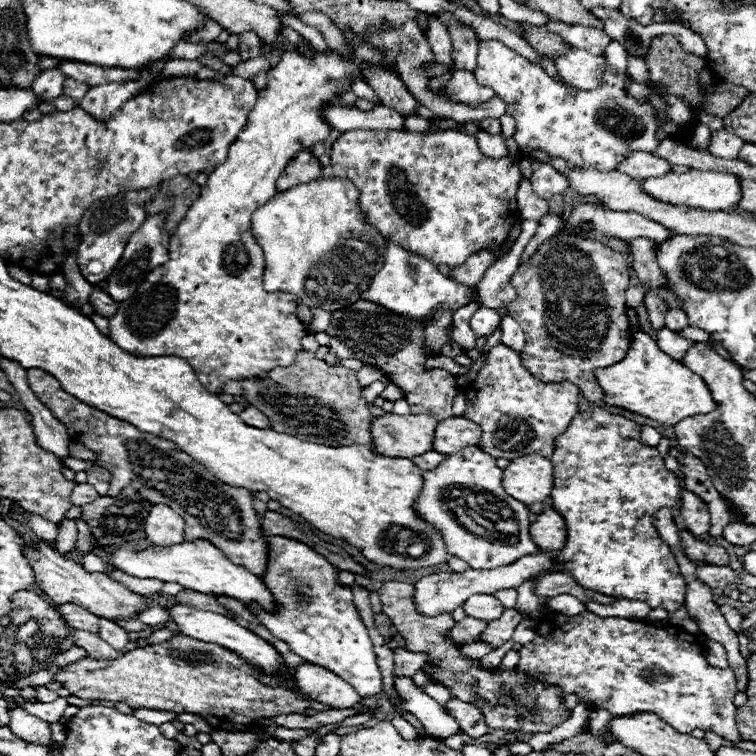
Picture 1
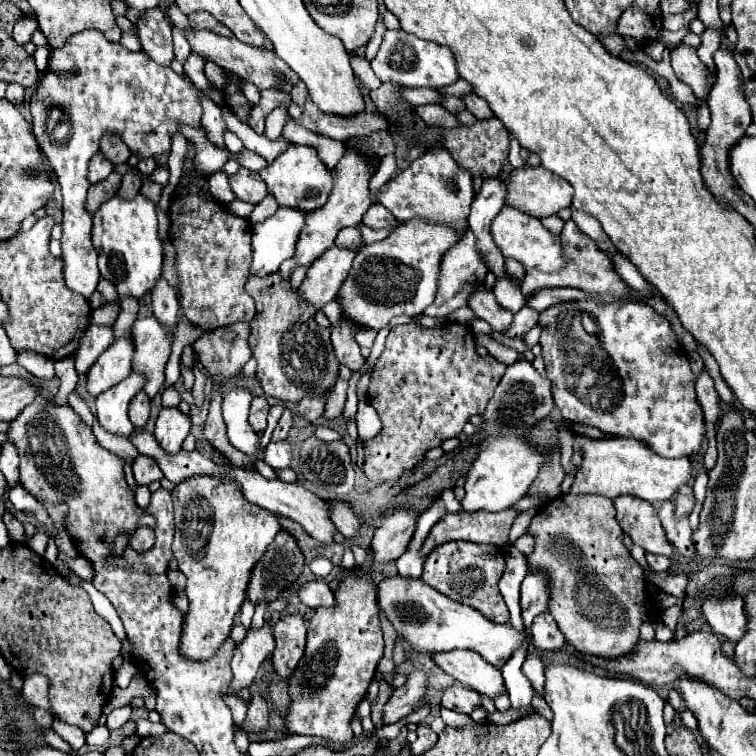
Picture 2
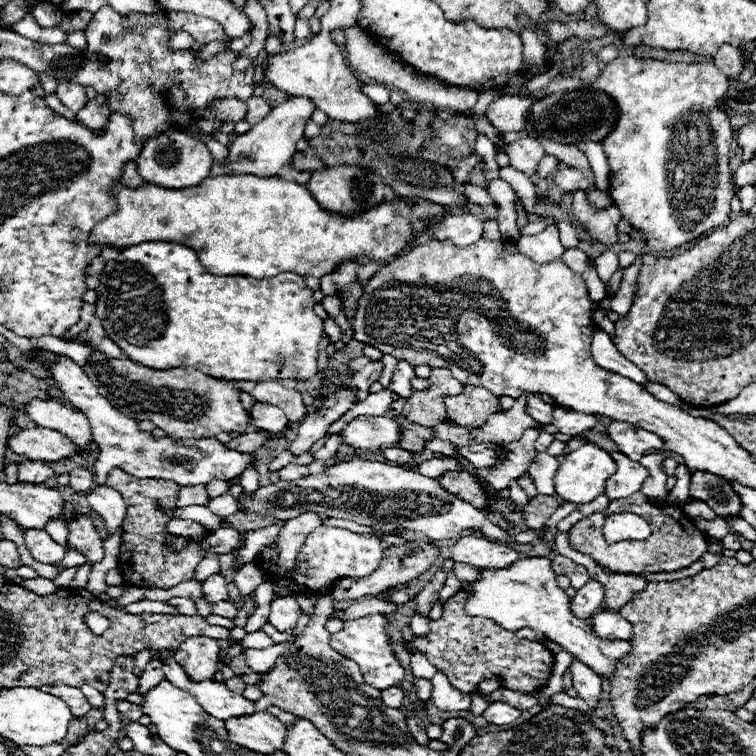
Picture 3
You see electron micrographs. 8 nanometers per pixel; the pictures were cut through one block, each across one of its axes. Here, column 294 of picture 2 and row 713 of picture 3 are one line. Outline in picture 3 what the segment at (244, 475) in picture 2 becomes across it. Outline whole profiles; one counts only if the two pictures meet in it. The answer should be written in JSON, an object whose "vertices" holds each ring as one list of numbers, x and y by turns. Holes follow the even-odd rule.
{"vertices":[[492,702,484,714,482,714,490,724,496,724,496,726,502,726,502,724,510,724,514,722,516,718,520,718,520,710,506,704,506,702]]}

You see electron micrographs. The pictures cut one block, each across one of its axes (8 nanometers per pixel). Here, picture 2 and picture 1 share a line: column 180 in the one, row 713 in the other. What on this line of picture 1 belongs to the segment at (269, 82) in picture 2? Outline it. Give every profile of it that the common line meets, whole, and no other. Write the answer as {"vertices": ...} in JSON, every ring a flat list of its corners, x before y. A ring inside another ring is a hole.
{"vertices":[[14,708,12,710,12,720,10,720,10,730,28,740,28,742,40,742,40,744,48,744,52,740,52,730,50,730,50,722,32,716,28,712,24,712,22,708]]}

